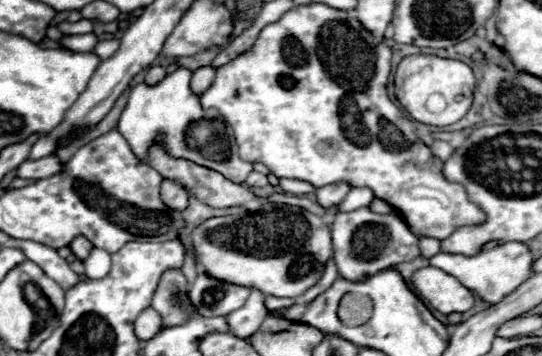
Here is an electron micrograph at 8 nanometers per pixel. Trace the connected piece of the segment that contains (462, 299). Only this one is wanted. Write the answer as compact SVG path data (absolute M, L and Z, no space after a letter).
M434 266L416 270L412 274L412 286L422 302L442 314L466 312L474 306L474 294L456 278Z

